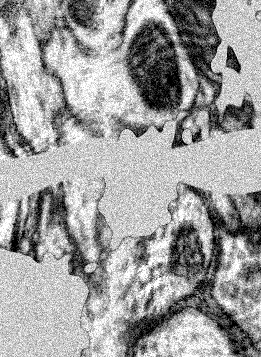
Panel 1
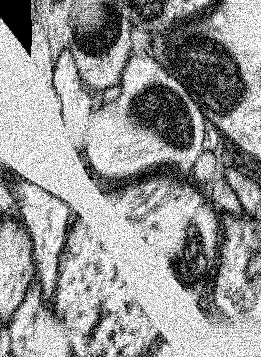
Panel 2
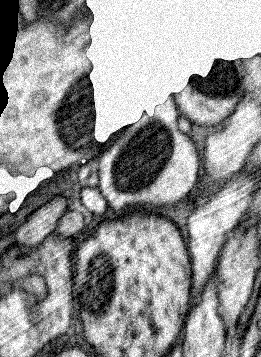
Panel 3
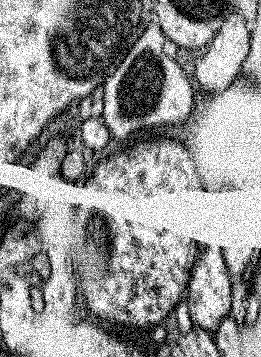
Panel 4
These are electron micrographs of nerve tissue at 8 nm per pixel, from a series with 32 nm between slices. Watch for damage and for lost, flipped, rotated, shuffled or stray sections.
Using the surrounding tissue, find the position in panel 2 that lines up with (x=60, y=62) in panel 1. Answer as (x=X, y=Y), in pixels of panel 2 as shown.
(x=65, y=91)

